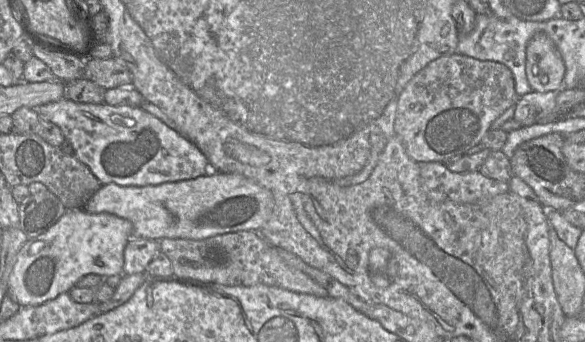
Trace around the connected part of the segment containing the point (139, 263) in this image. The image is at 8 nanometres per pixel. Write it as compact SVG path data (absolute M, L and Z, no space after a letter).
M131 238L124 249L123 275L144 273L151 260L160 252L160 240Z

